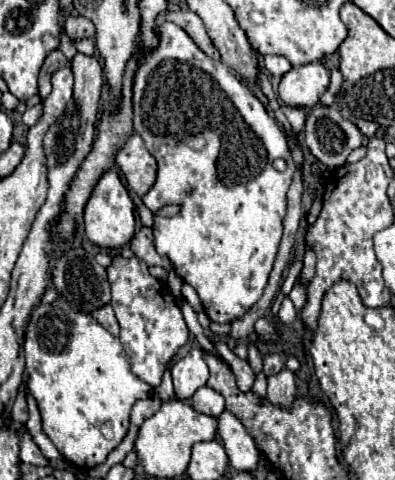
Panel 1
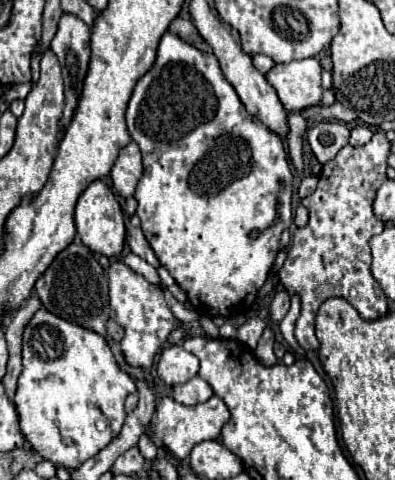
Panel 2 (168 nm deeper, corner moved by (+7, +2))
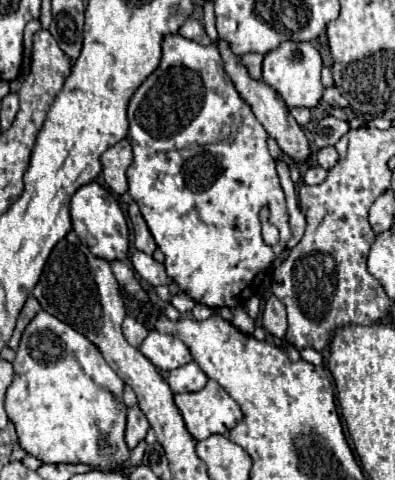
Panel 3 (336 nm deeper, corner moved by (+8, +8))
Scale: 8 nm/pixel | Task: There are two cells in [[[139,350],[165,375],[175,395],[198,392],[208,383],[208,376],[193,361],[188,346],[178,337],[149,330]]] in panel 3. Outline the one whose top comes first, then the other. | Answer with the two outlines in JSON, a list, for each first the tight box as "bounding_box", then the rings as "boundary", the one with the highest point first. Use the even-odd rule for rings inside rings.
[{"bounding_box":[139,330,193,375],"boundary":[[[149,330],[139,350],[164,375],[193,361],[188,346],[180,338],[157,330]]]},{"bounding_box":[165,361,209,395],"boundary":[[[190,361],[188,364],[176,368],[176,370],[171,370],[170,373],[165,375],[165,378],[175,395],[198,392],[201,388],[204,388],[209,380],[208,376],[194,361]]]}]

